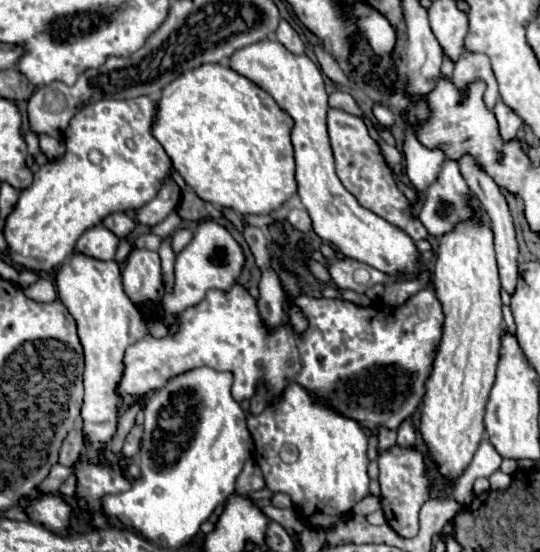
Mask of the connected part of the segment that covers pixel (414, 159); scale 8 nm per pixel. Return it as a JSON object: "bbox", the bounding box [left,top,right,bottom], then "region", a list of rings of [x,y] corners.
{"bbox":[405,126,443,190],"region":[[[405,126],[405,172],[411,180],[411,184],[417,190],[429,188],[433,180],[437,178],[437,172],[441,172],[443,164],[443,152],[441,150],[429,150],[425,148],[413,134],[411,126]]]}

